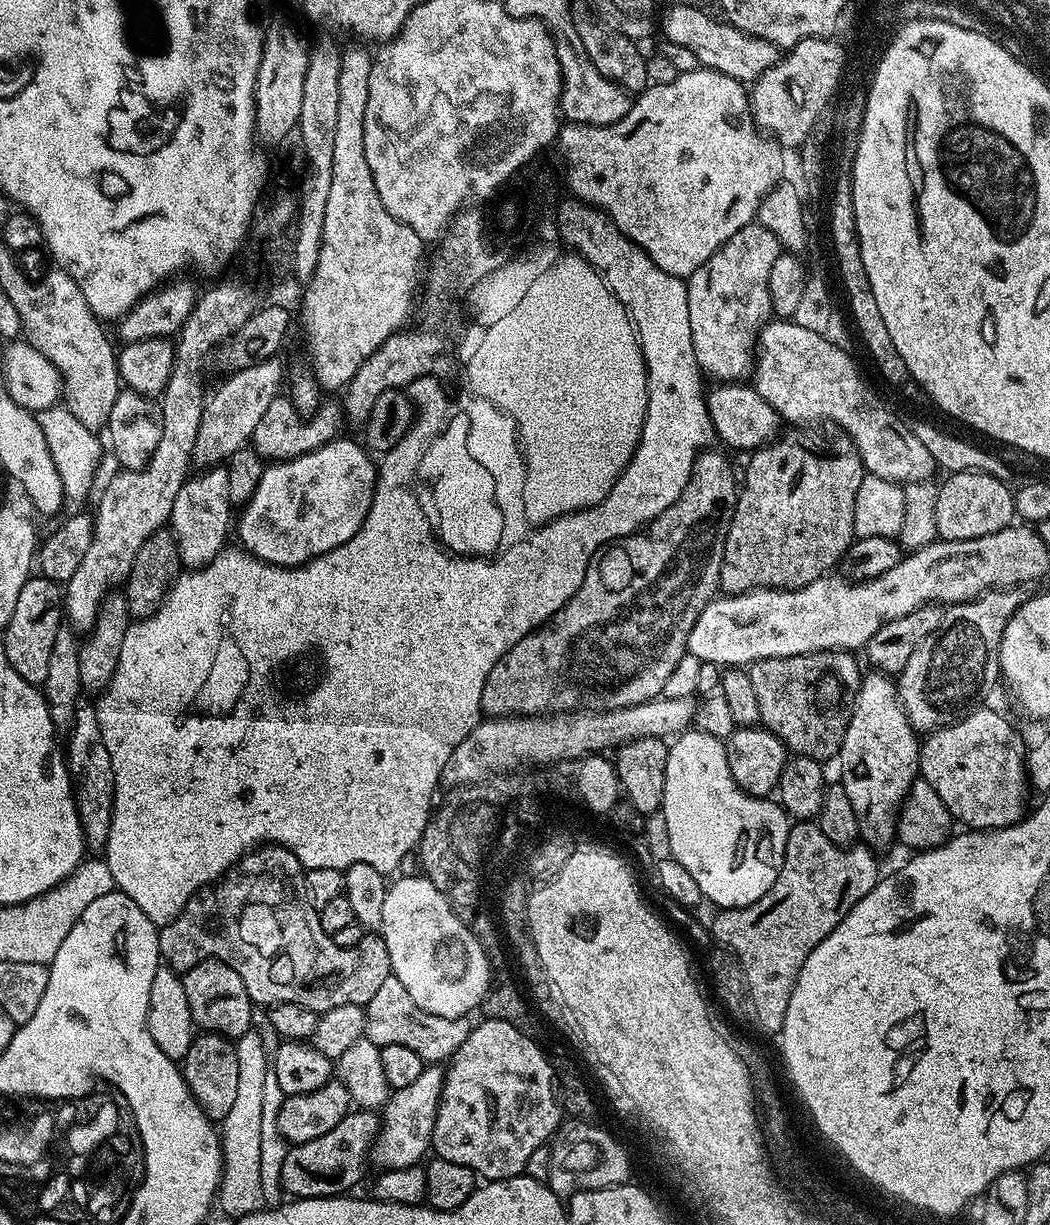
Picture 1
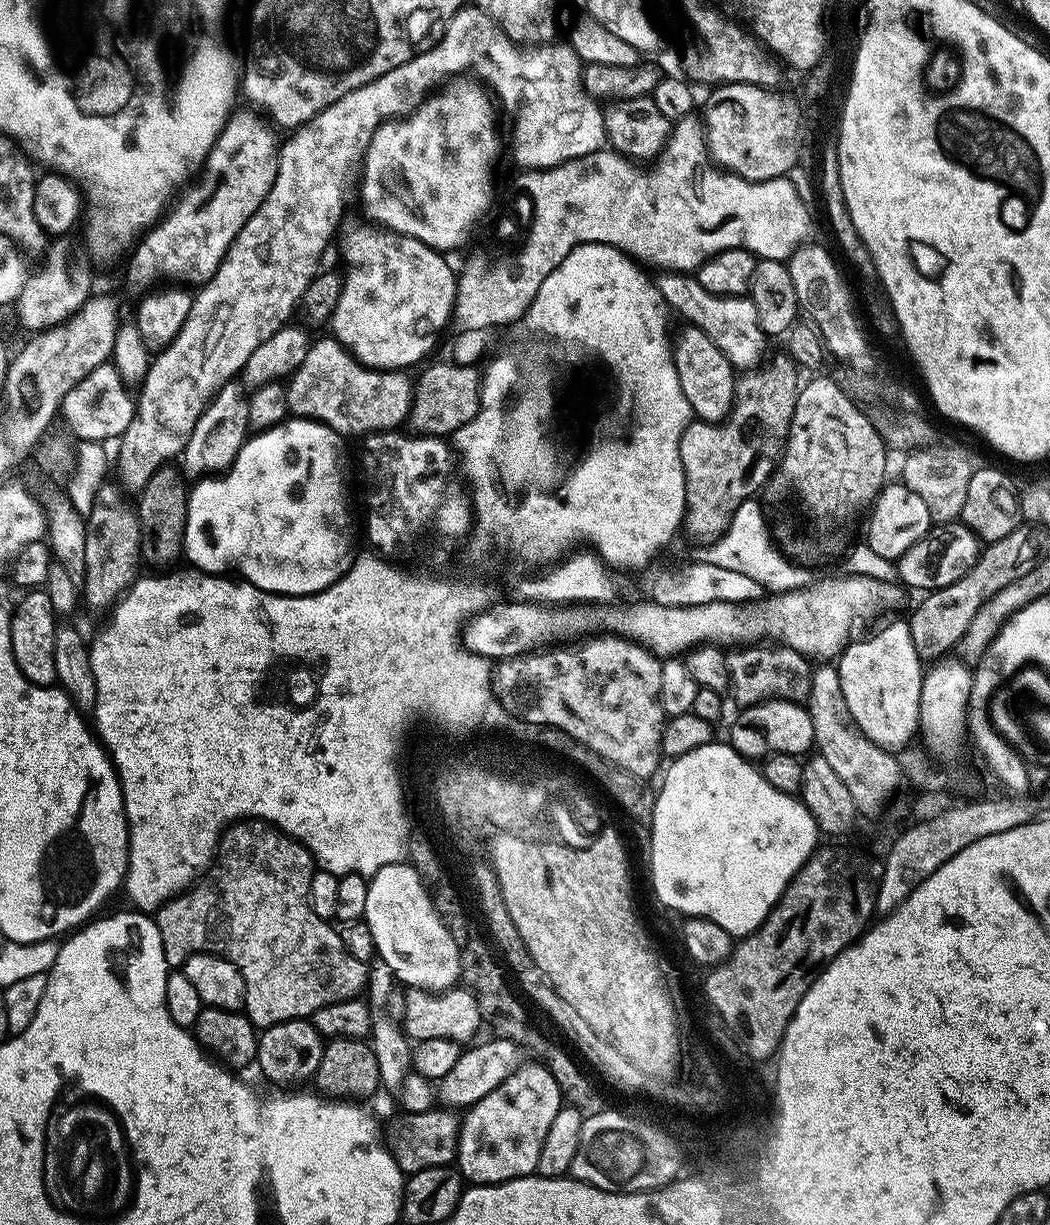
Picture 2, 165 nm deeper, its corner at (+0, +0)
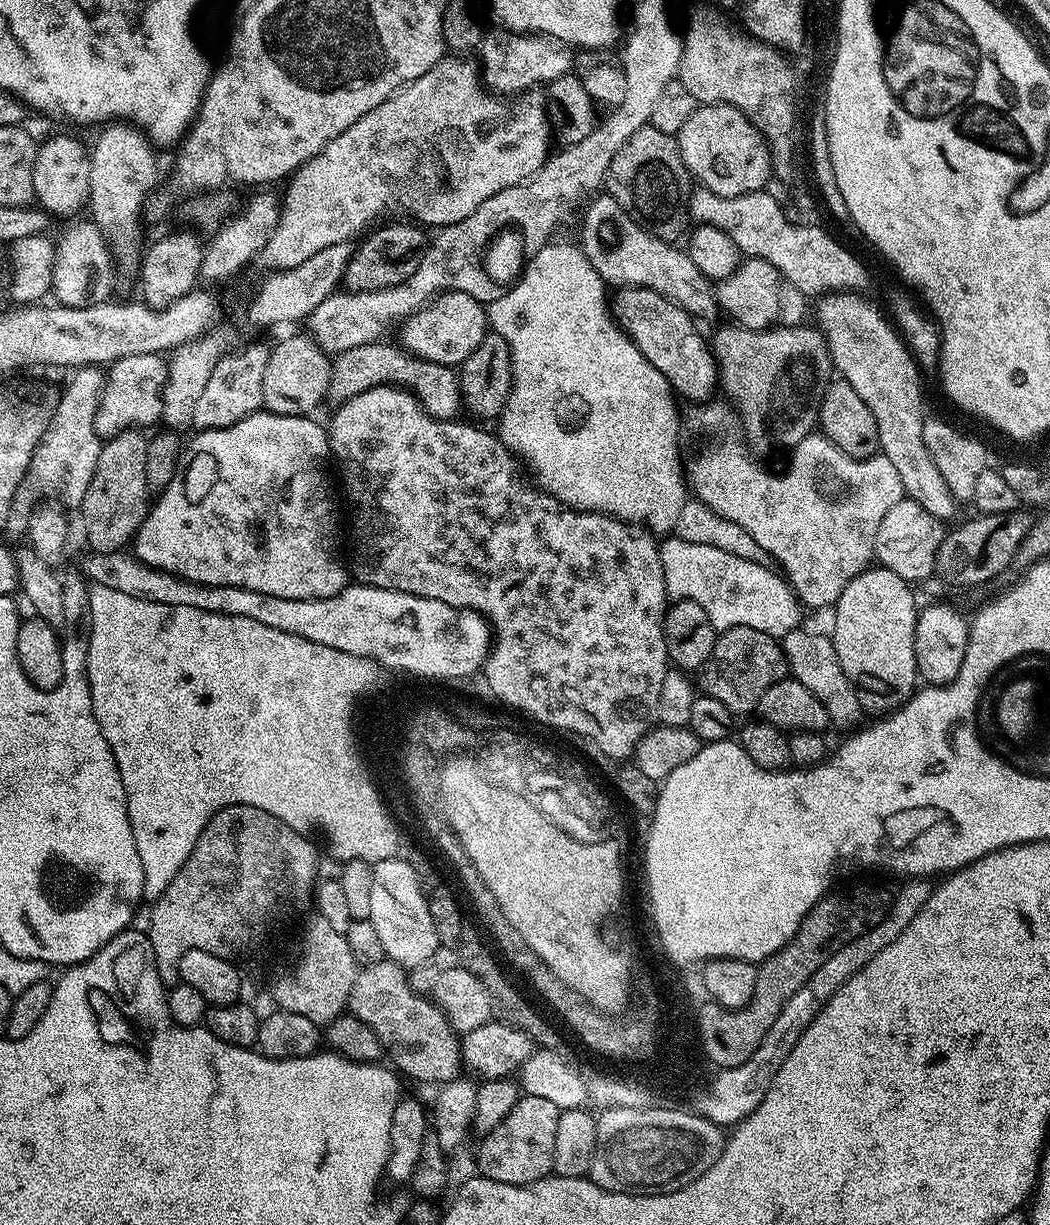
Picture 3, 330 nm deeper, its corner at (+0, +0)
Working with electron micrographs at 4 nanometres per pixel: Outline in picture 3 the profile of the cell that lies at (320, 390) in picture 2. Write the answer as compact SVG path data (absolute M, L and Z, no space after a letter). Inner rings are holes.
M384 343L354 346L350 350L339 353L332 360L327 399L333 400L333 405L345 404L350 398L354 398L374 386L390 384L397 388L407 388L420 401L420 405L431 416L439 420L453 419L457 415L456 411L461 411L460 376L455 367L423 360L421 356L407 352L399 343Z

